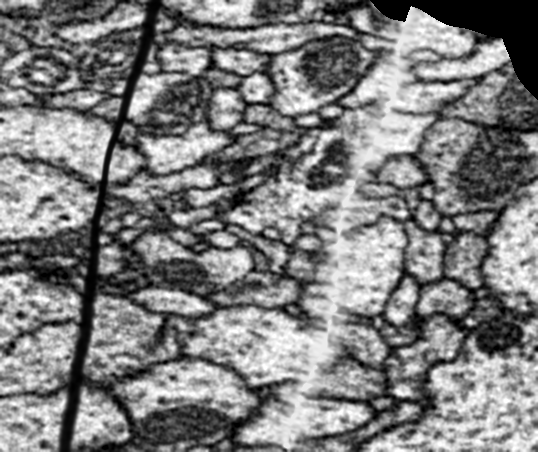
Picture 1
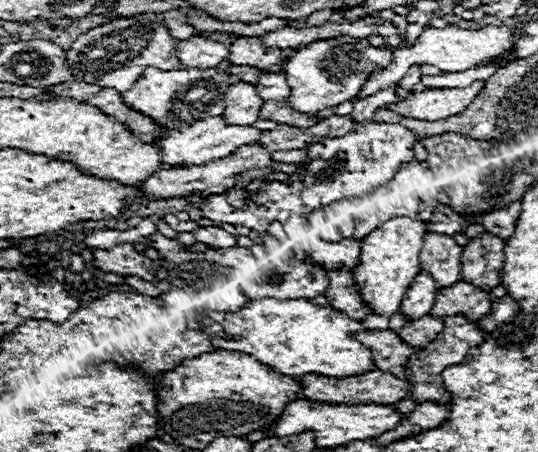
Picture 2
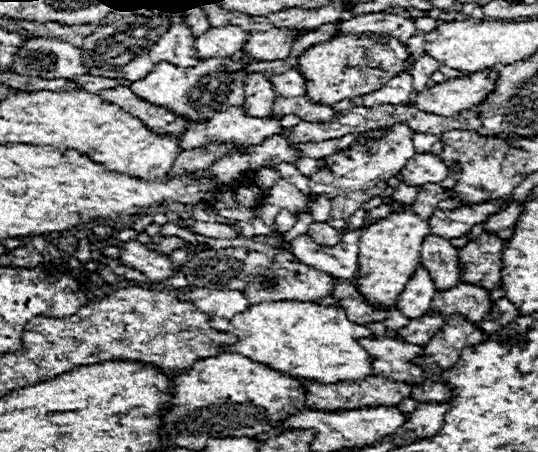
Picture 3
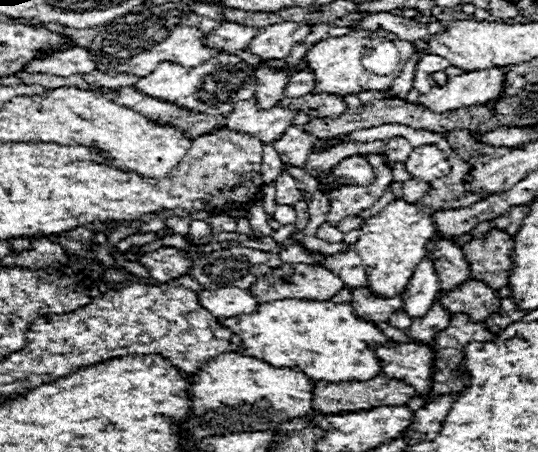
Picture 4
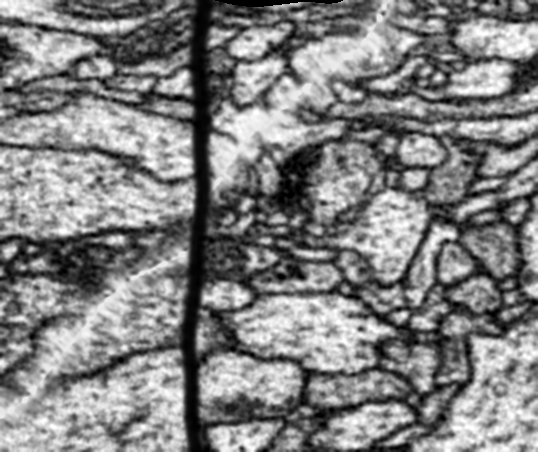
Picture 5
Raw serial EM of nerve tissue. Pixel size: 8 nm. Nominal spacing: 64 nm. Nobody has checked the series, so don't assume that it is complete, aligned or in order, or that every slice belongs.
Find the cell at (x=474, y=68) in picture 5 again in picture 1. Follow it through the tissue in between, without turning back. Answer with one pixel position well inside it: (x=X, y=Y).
(x=420, y=98)

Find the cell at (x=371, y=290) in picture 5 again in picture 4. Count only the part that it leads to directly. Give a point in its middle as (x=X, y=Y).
(x=369, y=308)

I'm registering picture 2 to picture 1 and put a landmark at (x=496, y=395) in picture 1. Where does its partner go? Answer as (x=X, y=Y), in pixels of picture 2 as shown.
(x=504, y=398)

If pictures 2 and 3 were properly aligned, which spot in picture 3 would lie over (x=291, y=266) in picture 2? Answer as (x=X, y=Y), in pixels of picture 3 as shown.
(x=284, y=270)

